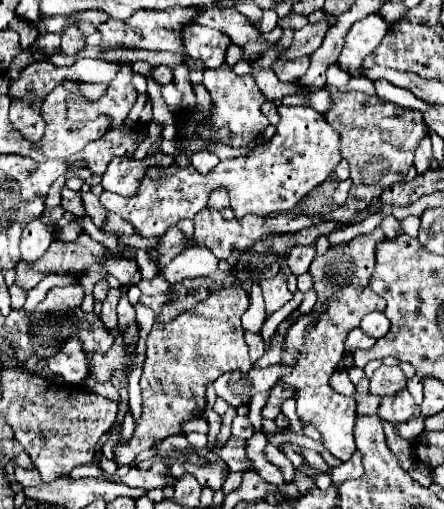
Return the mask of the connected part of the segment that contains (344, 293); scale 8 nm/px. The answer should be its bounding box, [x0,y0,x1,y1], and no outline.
[279,227,385,461]

